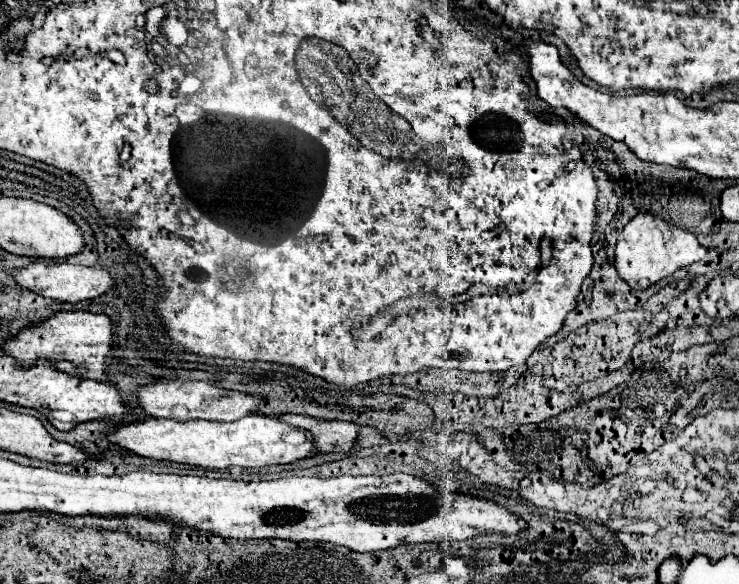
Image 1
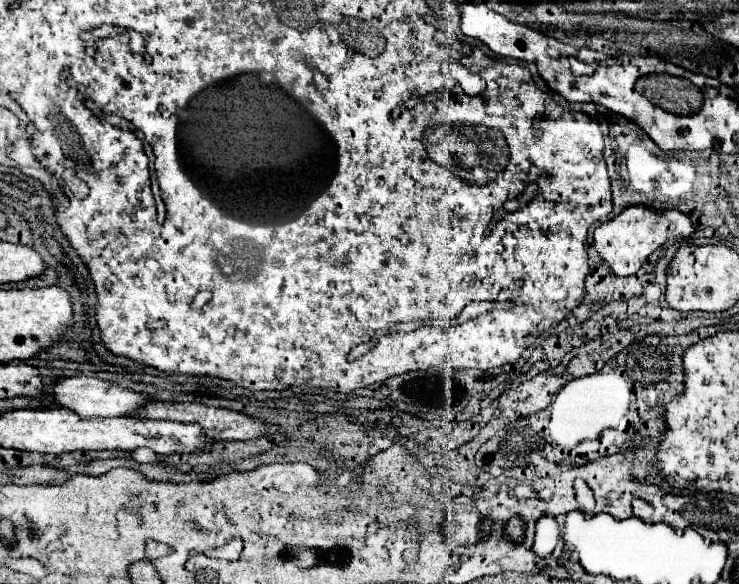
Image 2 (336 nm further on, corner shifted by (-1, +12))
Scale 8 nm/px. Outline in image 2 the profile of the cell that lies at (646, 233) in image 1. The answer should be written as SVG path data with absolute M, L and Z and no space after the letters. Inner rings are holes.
M629 206L619 216L607 220L595 228L595 248L599 256L609 264L613 274L631 276L641 264L669 238L689 238L693 234L691 220L679 210L653 210L645 206Z

